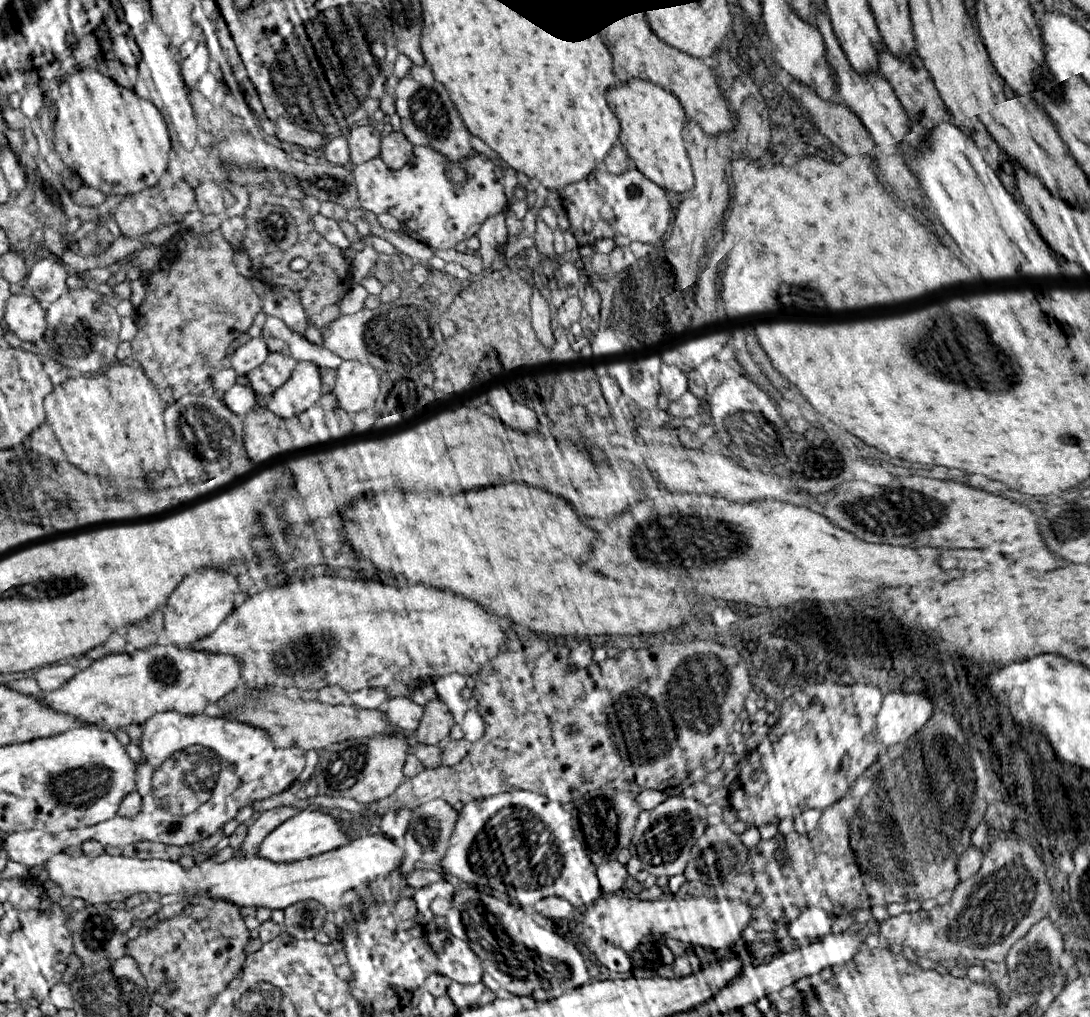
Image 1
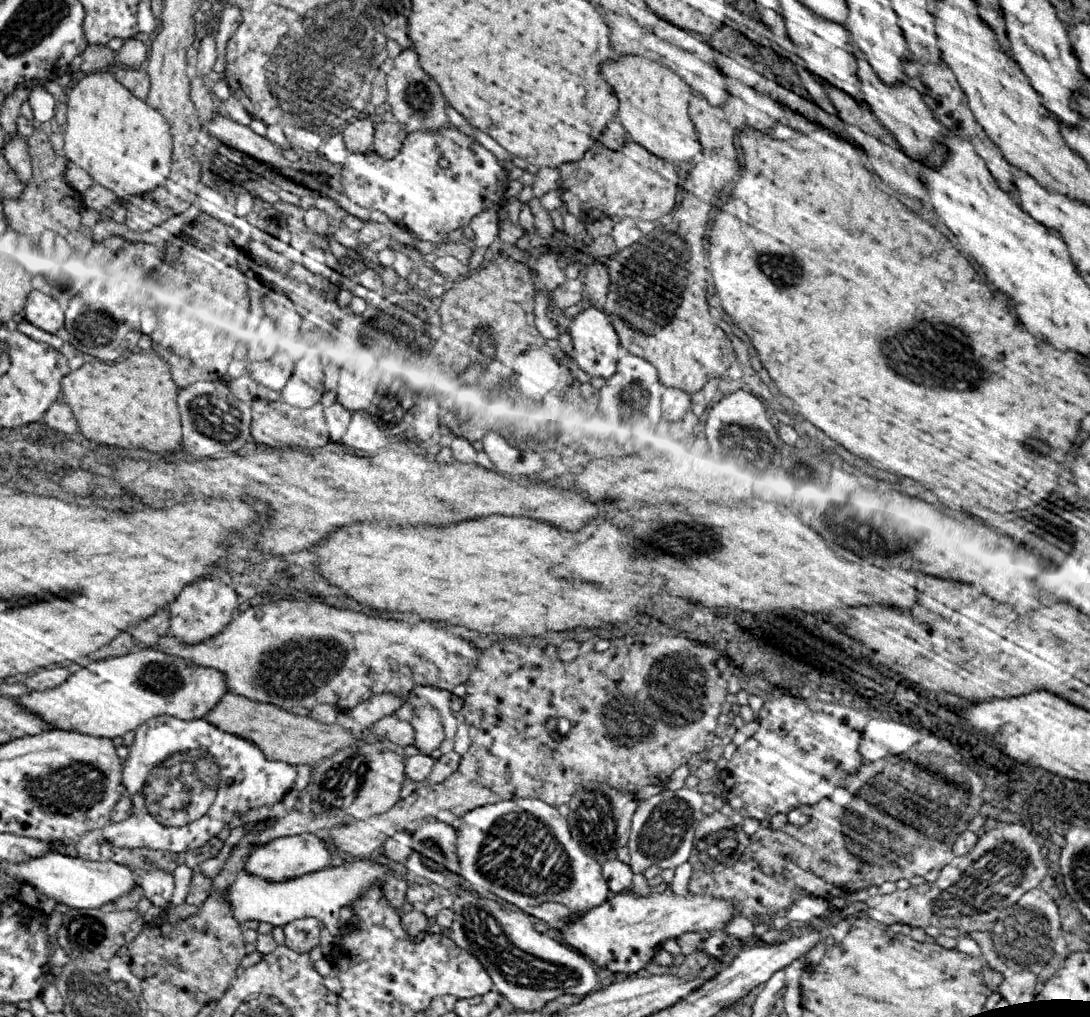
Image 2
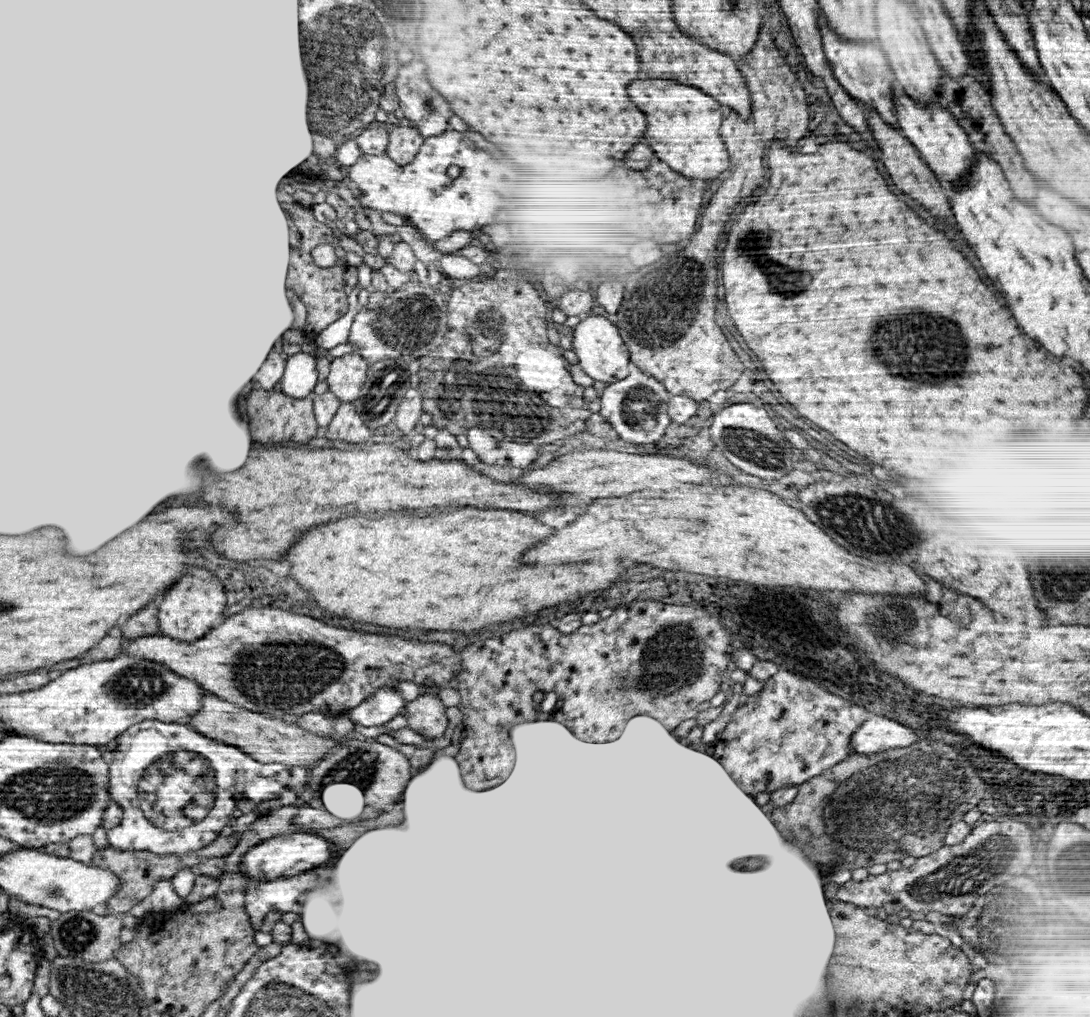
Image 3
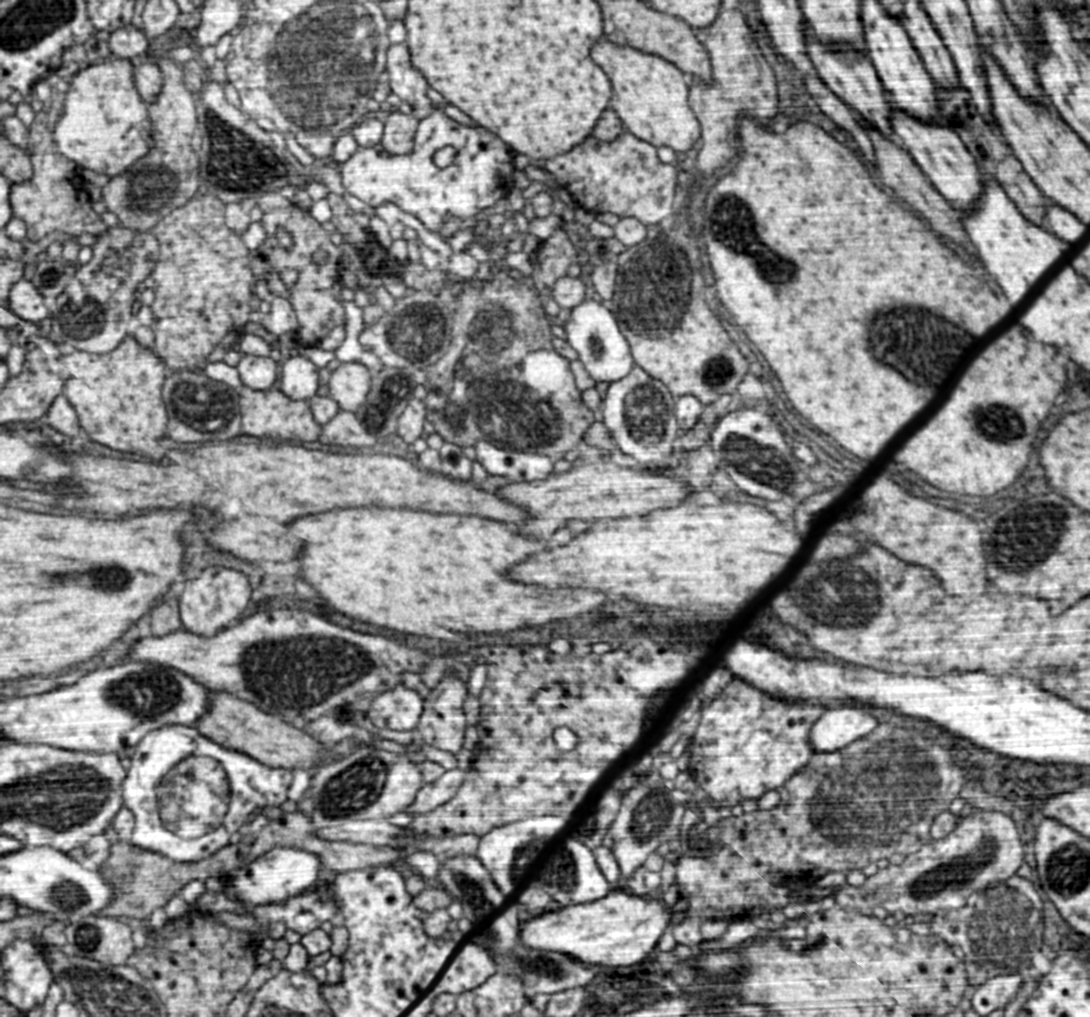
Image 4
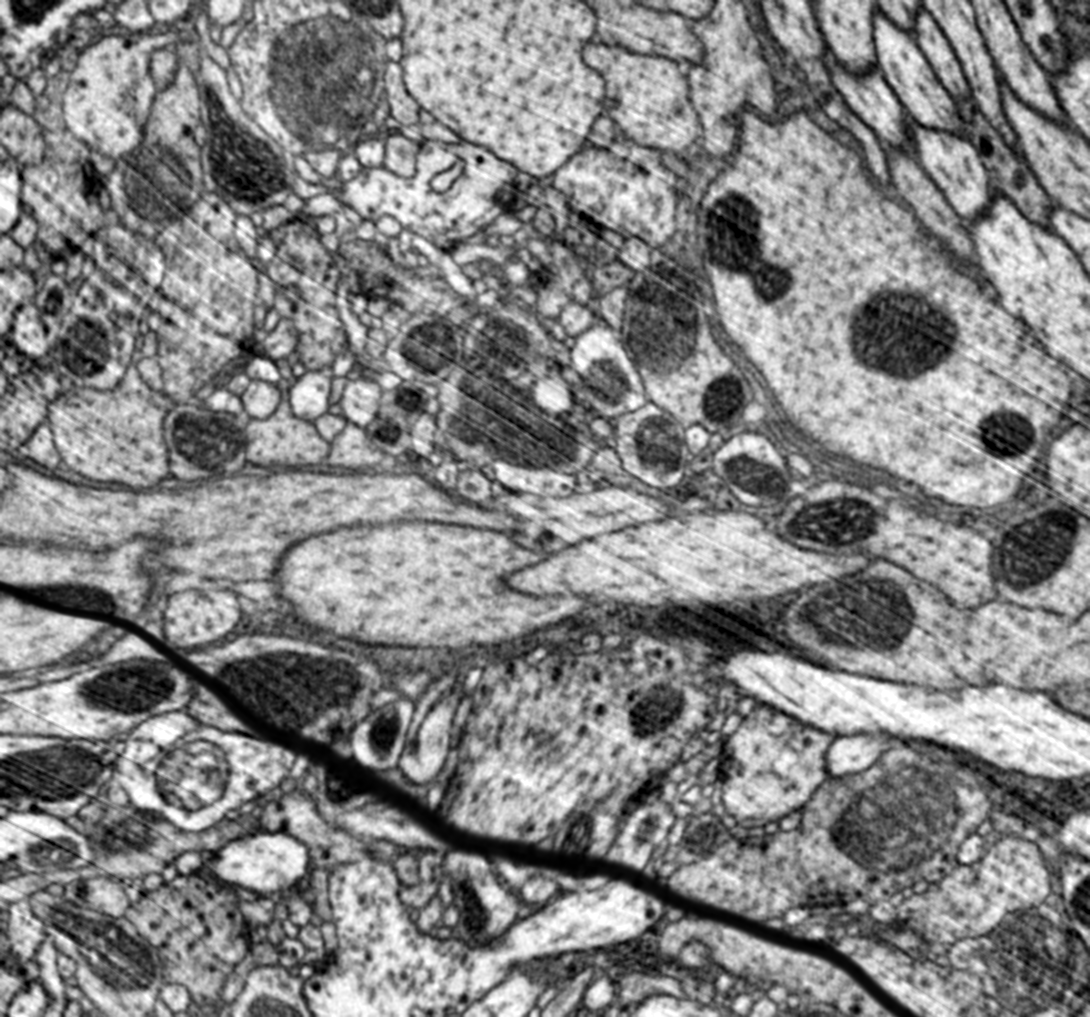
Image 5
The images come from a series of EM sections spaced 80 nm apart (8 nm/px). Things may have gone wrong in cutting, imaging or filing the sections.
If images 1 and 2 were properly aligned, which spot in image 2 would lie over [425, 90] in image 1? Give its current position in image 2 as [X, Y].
[416, 80]

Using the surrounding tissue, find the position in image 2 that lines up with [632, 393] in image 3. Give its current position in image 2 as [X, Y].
[627, 390]

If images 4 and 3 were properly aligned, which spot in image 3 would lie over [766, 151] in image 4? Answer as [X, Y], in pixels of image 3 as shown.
[790, 170]

